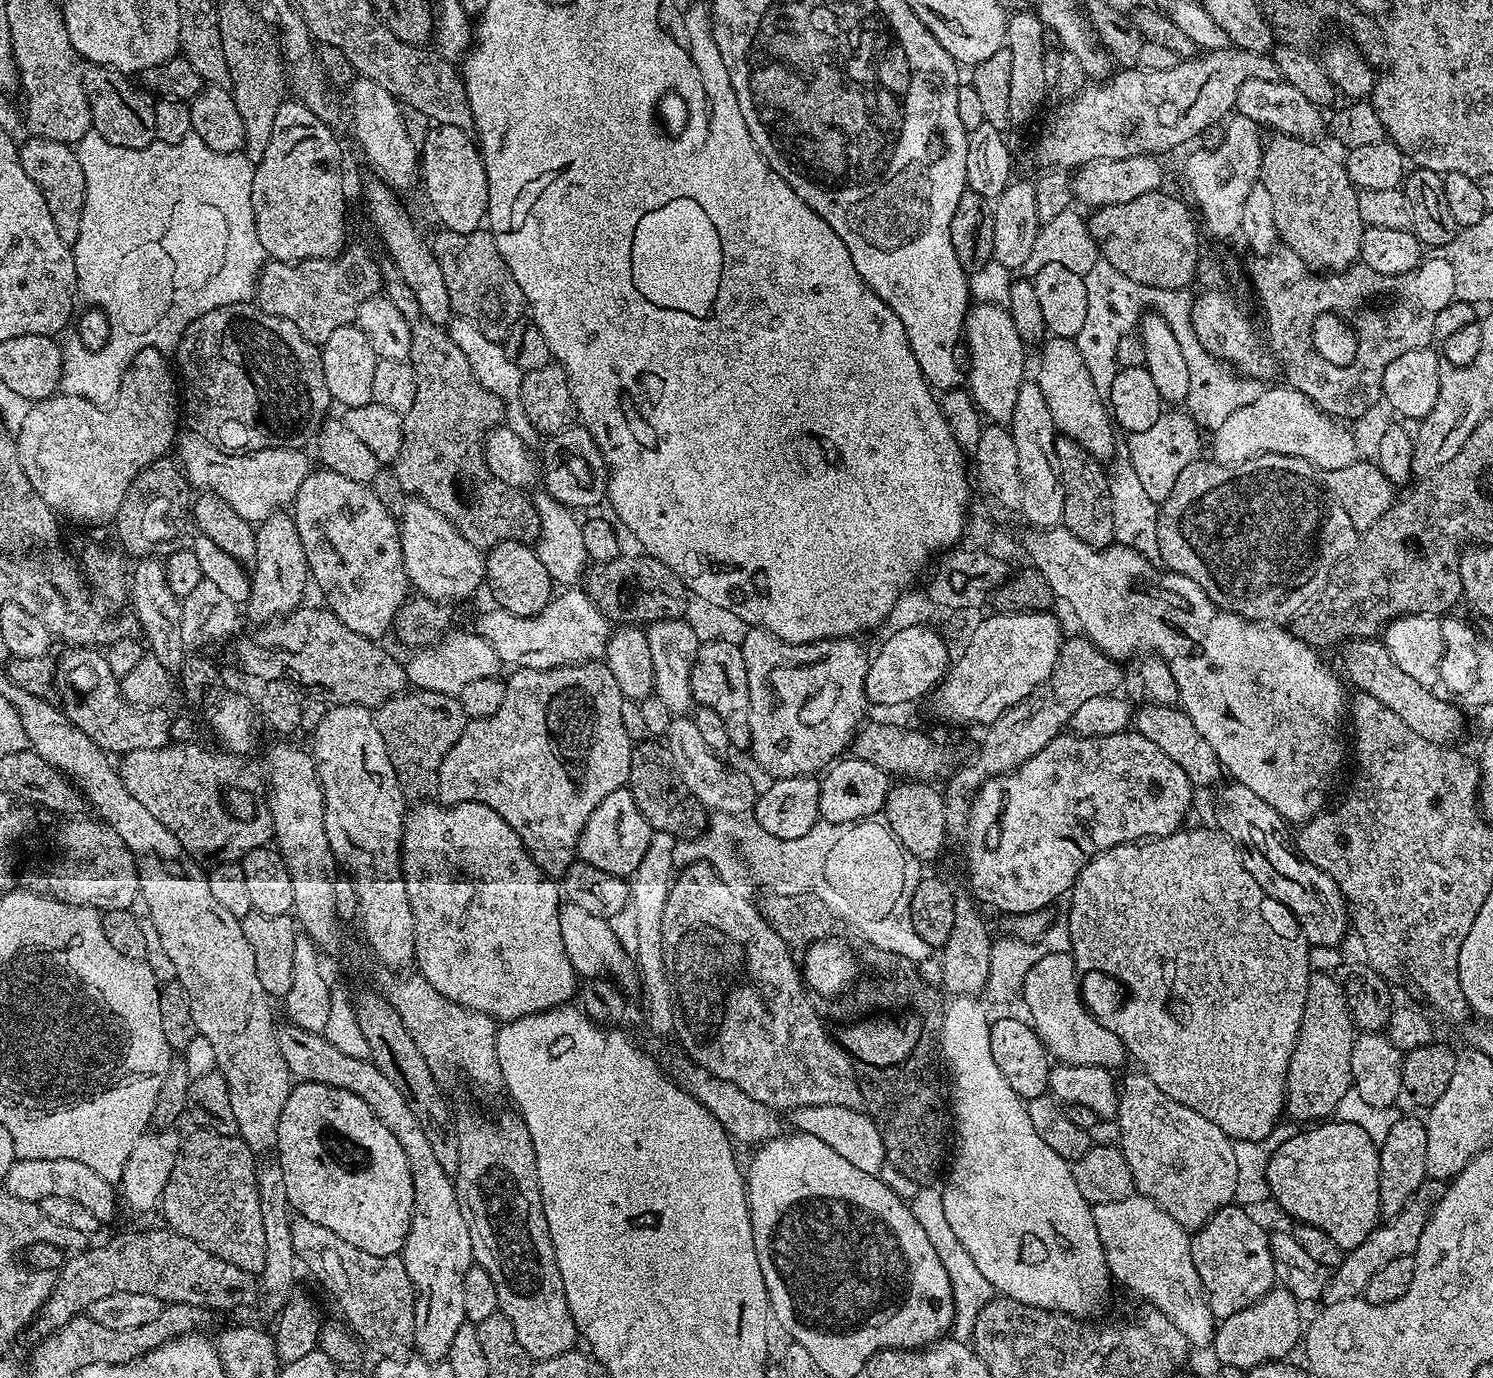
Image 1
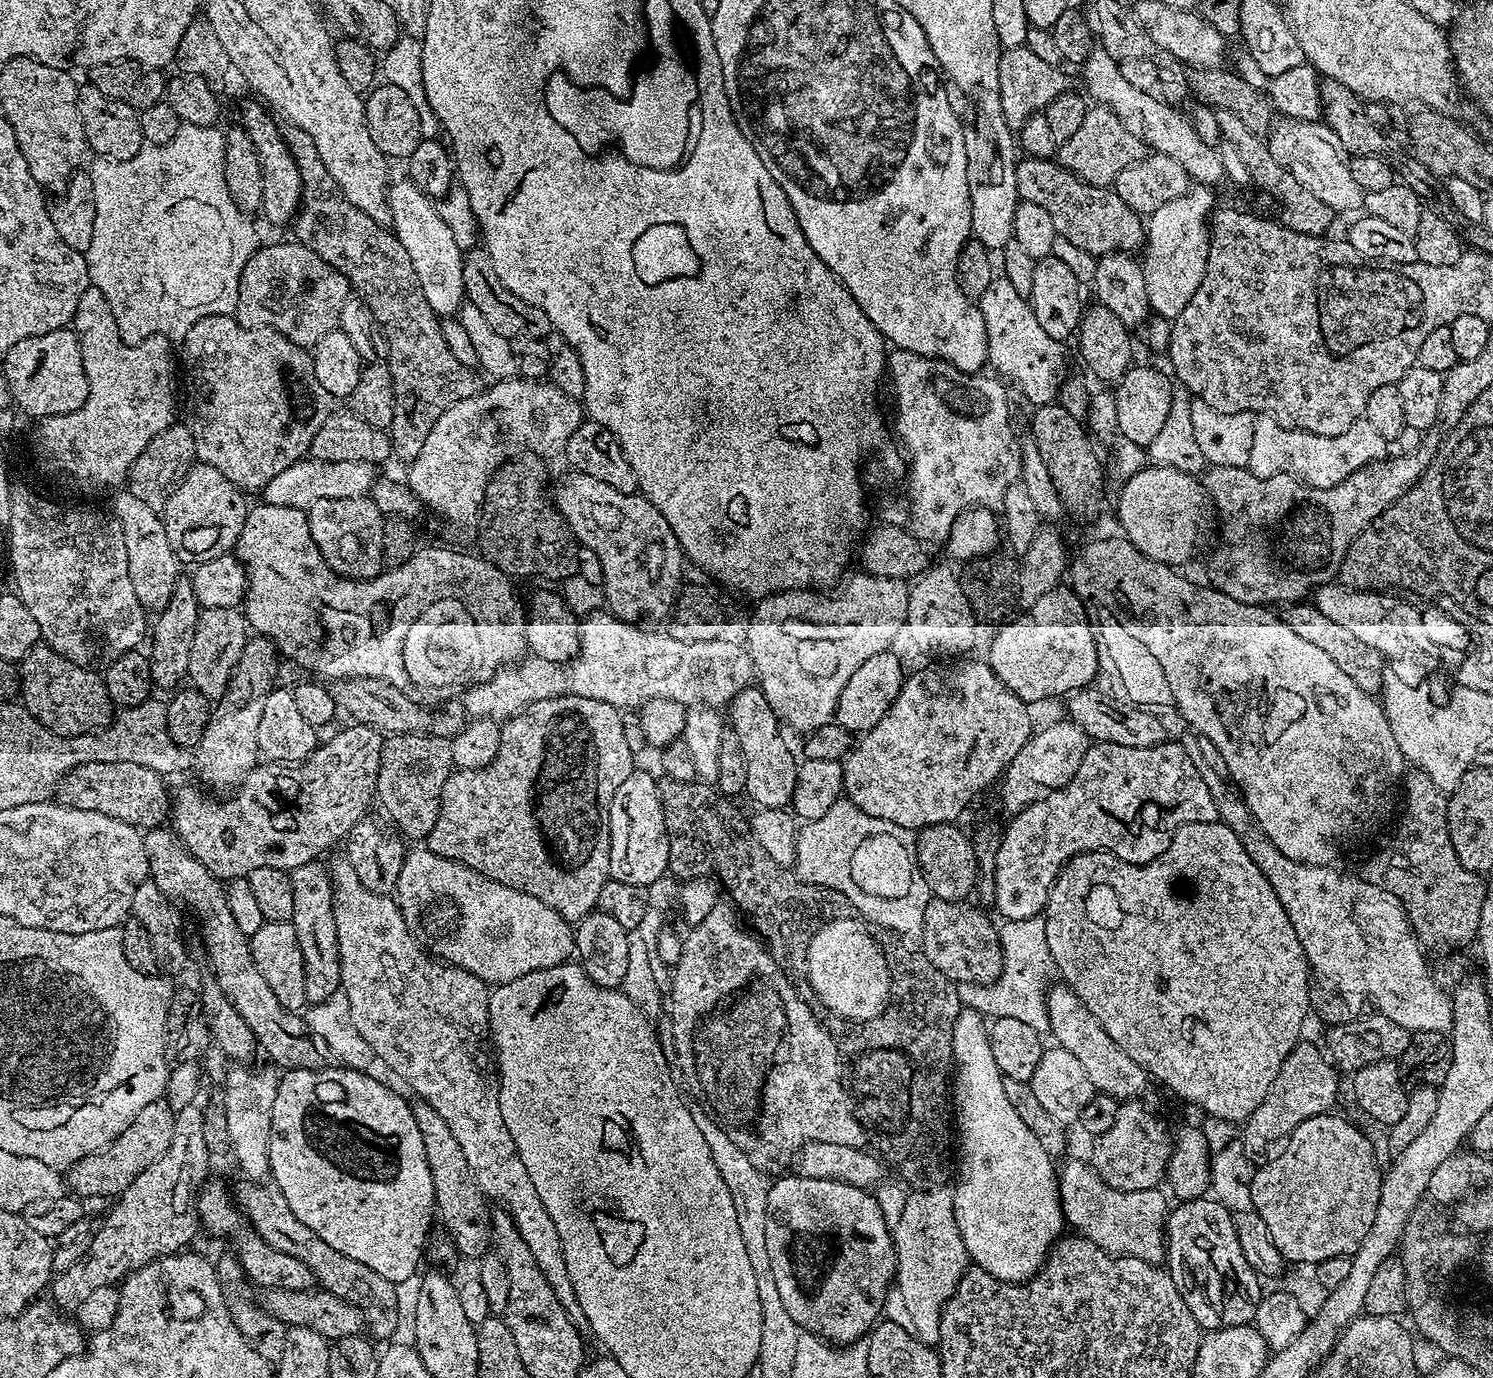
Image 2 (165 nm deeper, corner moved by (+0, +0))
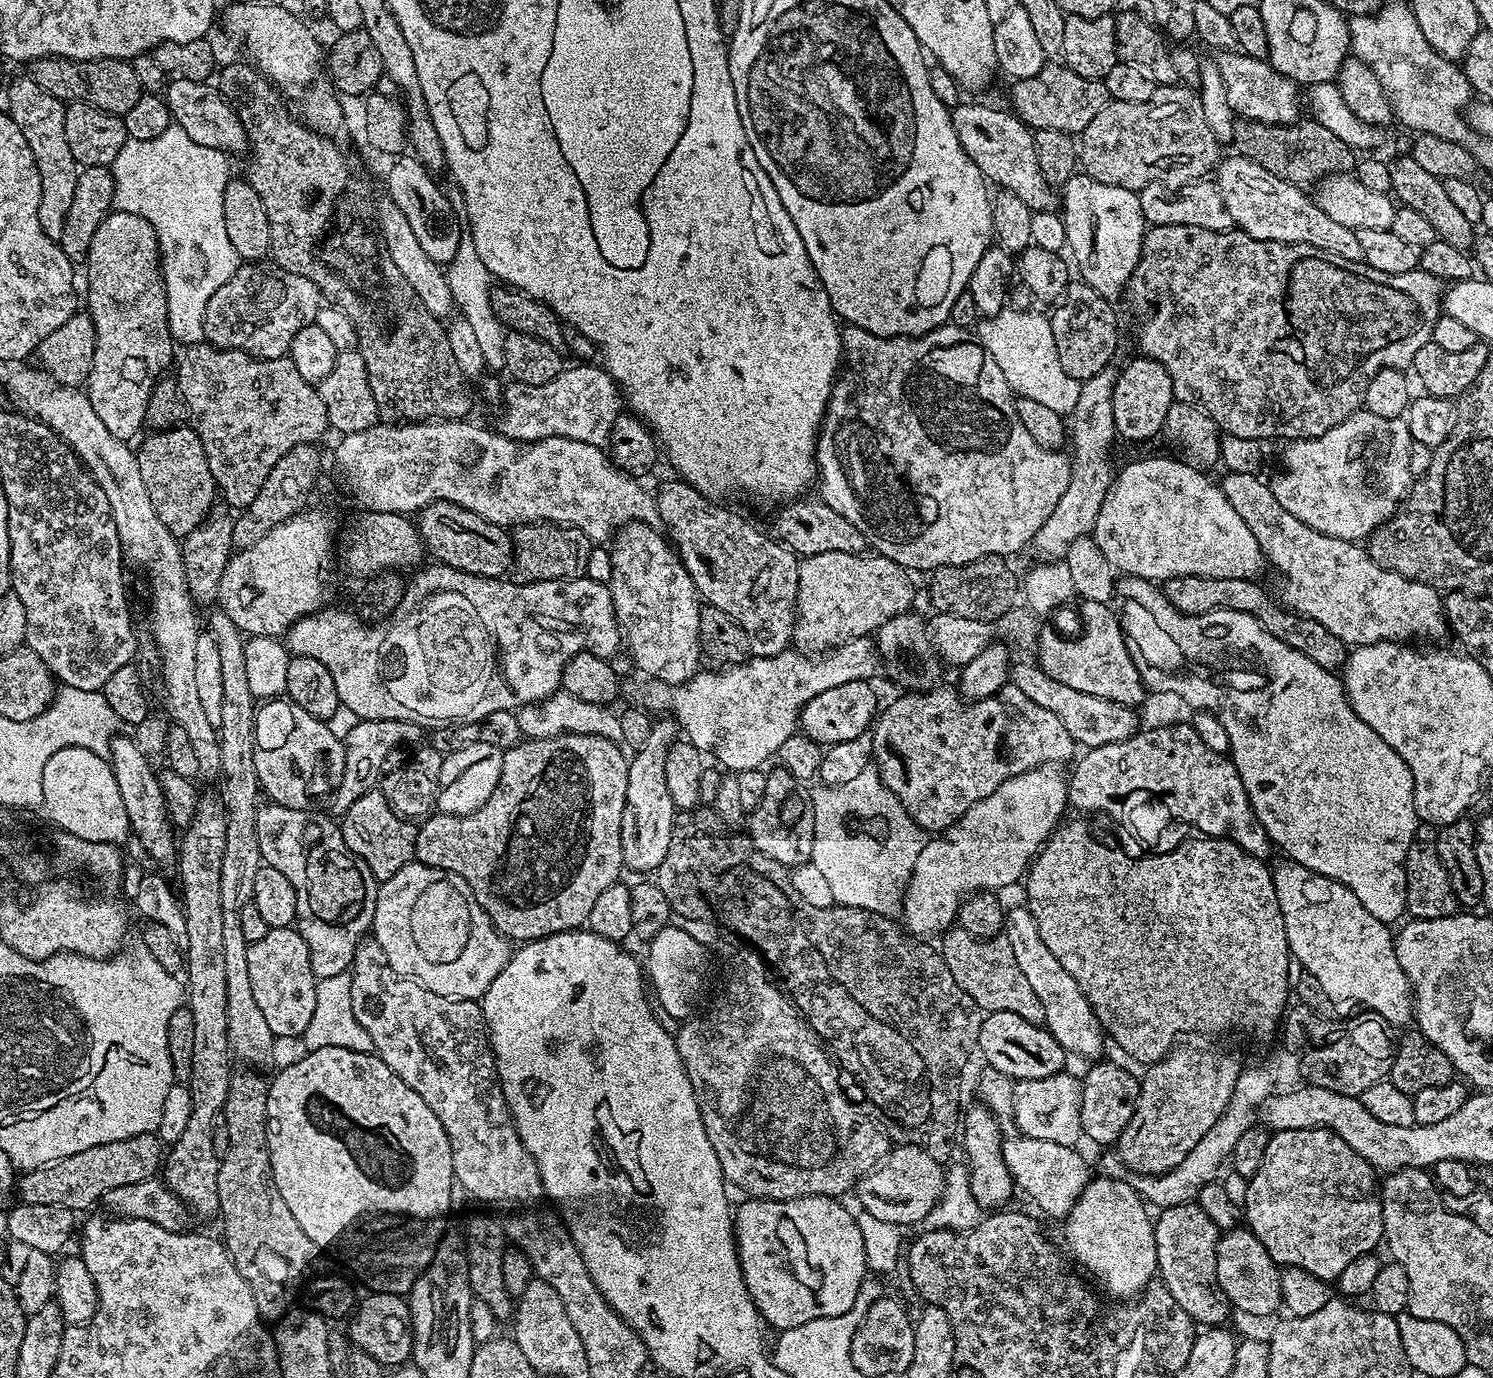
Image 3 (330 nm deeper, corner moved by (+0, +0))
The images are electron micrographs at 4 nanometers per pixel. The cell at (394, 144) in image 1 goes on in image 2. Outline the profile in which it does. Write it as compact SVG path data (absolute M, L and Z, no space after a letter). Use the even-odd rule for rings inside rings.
M403 178L400 182L393 181L388 187L388 205L391 210L391 231L394 232L402 246L406 249L406 254L413 263L414 274L418 277L419 285L422 286L422 294L426 294L426 302L430 302L430 310L434 310L436 315L445 317L455 317L460 311L461 304L465 303L466 297L462 286L462 260L463 249L457 246L454 239L454 232L443 222L441 214L433 199L427 195L410 178Z

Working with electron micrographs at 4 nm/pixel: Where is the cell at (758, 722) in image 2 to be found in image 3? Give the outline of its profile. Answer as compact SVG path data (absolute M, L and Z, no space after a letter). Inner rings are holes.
M784 767L774 768L773 772L769 771L766 775L766 794L762 794L762 802L758 802L756 809L747 817L747 835L751 836L754 846L762 850L762 854L774 858L774 862L785 866L809 863L814 842L814 814L809 789L801 781L796 780Z

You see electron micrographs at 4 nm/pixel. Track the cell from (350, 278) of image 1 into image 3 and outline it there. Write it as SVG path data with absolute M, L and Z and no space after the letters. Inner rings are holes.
M241 266L206 302L204 340L215 348L242 350L262 360L288 356L288 348L302 326L315 324L322 297L318 286L302 274L290 274L285 268Z

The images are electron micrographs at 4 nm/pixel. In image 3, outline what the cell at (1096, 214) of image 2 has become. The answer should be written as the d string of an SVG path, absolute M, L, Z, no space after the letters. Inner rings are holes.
M961 102L951 109L952 125L962 142L962 150L978 166L985 180L997 189L1015 194L1032 212L1055 212L1061 207L1062 196L1051 184L1038 164L1038 151L1035 149L1033 129L1029 128L1019 116L988 104L968 104Z

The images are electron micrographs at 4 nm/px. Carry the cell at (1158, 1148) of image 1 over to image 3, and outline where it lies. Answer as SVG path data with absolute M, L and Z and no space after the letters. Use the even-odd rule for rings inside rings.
M1028 907L1007 909L1003 935L1008 937L1010 946L1014 946L1014 959L1018 961L1022 974L1026 974L1034 994L1038 994L1039 1000L1042 1001L1044 1024L1048 1032L1064 1048L1065 1053L1096 1056L1092 1058L1103 1057L1100 1055L1104 1052L1106 1033L1100 1020L1094 1014L1086 994L1082 994L1078 982L1070 978L1066 966L1062 966L1062 962L1058 962L1058 958L1054 958L1054 953L1046 947L1046 942L1042 942L1042 934L1038 934L1038 922L1034 922Z

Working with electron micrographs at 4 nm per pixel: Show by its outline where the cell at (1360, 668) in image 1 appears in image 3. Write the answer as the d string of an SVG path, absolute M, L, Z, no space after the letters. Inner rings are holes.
M1184 575L1165 581L1162 591L1176 609L1188 615L1208 613L1210 610L1222 608L1250 613L1272 637L1286 642L1299 653L1306 654L1318 666L1328 671L1341 669L1347 660L1348 646L1331 634L1326 626L1321 626L1314 619L1299 616L1291 609L1279 605L1277 599L1275 602L1259 584L1260 582L1256 580L1240 578L1202 578Z

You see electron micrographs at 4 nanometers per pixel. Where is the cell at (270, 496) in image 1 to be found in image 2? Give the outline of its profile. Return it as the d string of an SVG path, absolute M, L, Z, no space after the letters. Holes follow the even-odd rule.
M305 458L286 466L282 474L270 478L268 485L262 489L262 500L265 504L294 506L306 510L322 498L354 498L365 495L377 476L377 469L366 462L326 462Z

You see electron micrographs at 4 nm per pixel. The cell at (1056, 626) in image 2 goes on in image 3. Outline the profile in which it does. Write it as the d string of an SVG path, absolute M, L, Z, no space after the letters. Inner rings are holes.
M1081 599L1079 605L1080 620L1084 623L1081 636L1067 640L1052 628L1039 629L1034 655L1040 668L1050 678L1062 682L1062 686L1070 686L1070 690L1082 690L1082 694L1094 694L1094 698L1106 698L1127 708L1140 706L1146 697L1146 685L1120 627L1119 615L1112 613L1107 603Z

